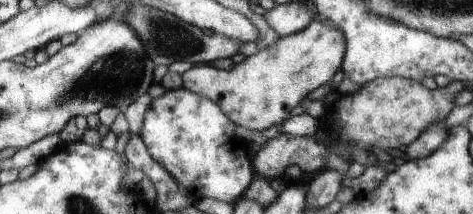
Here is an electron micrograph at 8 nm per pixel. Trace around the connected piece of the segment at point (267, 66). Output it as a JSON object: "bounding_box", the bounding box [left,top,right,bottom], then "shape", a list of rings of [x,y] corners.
{"bounding_box":[182,17,348,130],"shape":[[[321,17],[321,19],[324,19],[326,22],[314,20],[307,28],[304,28],[303,30],[300,30],[299,32],[296,32],[292,35],[287,35],[286,37],[281,37],[281,40],[275,45],[270,46],[266,49],[258,49],[257,52],[254,55],[250,55],[244,60],[238,64],[233,64],[232,69],[225,70],[225,69],[219,69],[212,65],[193,65],[190,69],[186,70],[182,75],[184,78],[184,87],[187,90],[196,92],[197,94],[206,96],[207,98],[210,98],[211,100],[214,100],[216,103],[219,103],[219,106],[222,106],[222,109],[225,111],[225,114],[229,116],[235,124],[238,124],[239,126],[244,126],[245,128],[249,130],[265,130],[265,128],[269,128],[270,126],[273,126],[273,124],[283,124],[287,118],[289,118],[289,112],[293,110],[305,96],[309,96],[313,90],[317,90],[319,86],[323,86],[323,84],[327,84],[328,82],[331,82],[334,80],[335,74],[338,73],[338,70],[342,68],[342,64],[344,61],[344,58],[346,57],[346,46],[348,45],[348,42],[346,41],[344,30],[341,29],[339,26],[335,25],[331,20],[325,19]]]}

